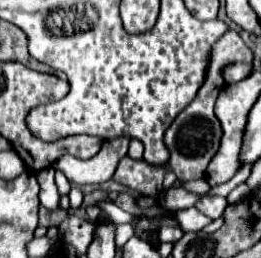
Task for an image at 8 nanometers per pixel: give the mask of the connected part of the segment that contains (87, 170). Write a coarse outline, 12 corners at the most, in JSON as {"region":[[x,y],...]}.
{"region":[[130,138],[104,142],[90,160],[66,154],[54,168],[74,184],[112,178]]}

